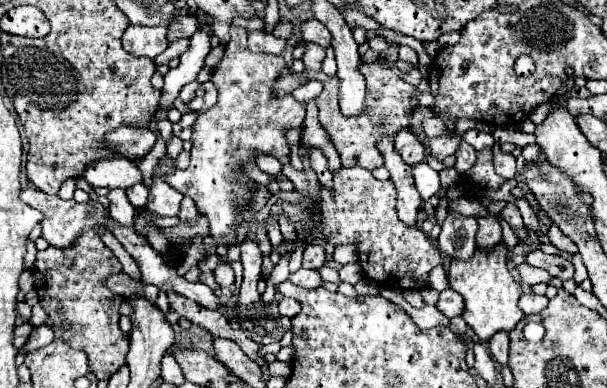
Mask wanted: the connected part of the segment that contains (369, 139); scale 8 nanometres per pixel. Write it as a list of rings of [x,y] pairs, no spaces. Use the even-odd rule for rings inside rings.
[[[306,43],[306,50],[302,57],[304,63],[304,73],[307,81],[321,81],[323,91],[315,99],[317,109],[319,109],[319,121],[323,129],[329,133],[333,145],[339,151],[341,165],[343,167],[363,167],[363,169],[377,169],[383,165],[383,155],[377,149],[379,141],[385,137],[395,139],[397,131],[409,127],[409,113],[419,105],[419,101],[413,97],[415,87],[405,83],[399,75],[395,75],[389,67],[377,65],[377,63],[361,63],[359,69],[367,81],[367,97],[365,97],[365,111],[359,117],[345,117],[339,109],[337,103],[337,93],[339,93],[339,77],[325,75],[322,69],[322,62],[326,56],[326,50],[315,43]]]

